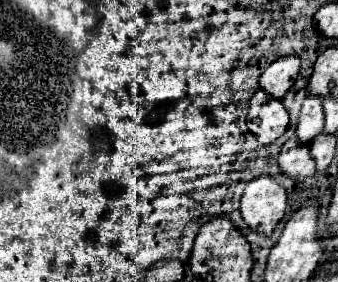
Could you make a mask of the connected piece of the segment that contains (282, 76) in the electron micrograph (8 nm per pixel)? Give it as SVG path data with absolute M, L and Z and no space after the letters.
M299 56L277 58L263 70L263 74L259 78L261 88L267 94L271 94L273 98L283 98L299 74L299 64L301 64Z

